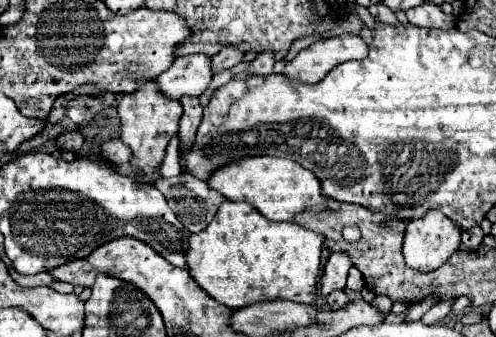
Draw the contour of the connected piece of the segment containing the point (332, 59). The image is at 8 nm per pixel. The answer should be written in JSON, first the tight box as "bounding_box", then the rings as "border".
{"bounding_box":[284,33,368,83],"border":[[[342,33],[336,37],[320,39],[310,47],[302,49],[292,61],[286,63],[284,73],[294,81],[316,83],[332,67],[350,59],[364,59],[366,55],[368,55],[368,45],[362,41],[360,35]]]}

